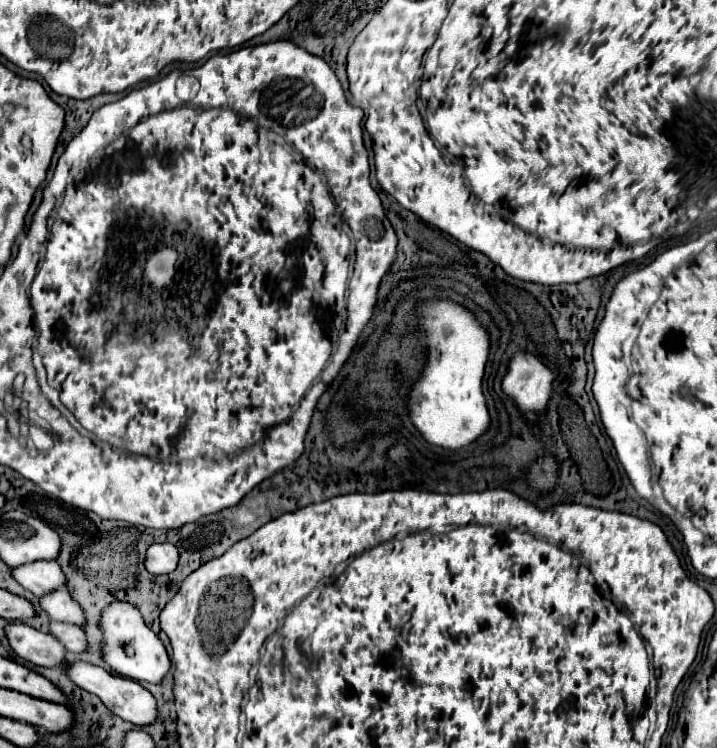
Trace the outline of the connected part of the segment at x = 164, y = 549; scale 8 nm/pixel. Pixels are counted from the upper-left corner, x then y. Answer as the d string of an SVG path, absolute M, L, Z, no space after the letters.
M161 543L161 545L151 545L147 549L147 559L145 559L145 567L149 573L153 575L165 575L175 571L179 563L179 551L175 545L171 543Z

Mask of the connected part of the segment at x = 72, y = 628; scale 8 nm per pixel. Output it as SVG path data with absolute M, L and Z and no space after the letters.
M53 621L51 623L51 633L55 637L61 639L61 643L65 645L67 651L79 655L79 653L85 653L89 649L87 645L87 637L85 637L85 631L77 625L69 625L69 623L57 623Z

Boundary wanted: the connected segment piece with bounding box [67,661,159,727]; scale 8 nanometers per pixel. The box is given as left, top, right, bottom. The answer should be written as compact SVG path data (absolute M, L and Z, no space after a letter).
M75 661L71 663L67 675L85 691L89 693L95 693L105 705L109 711L113 711L115 715L119 715L121 719L125 721L131 721L139 727L147 727L147 725L153 725L157 723L159 719L159 711L157 711L157 699L143 687L139 685L137 681L133 679L127 679L127 677L119 677L119 675L113 675L109 671L105 671L103 667L95 667L91 663L85 663L85 661Z

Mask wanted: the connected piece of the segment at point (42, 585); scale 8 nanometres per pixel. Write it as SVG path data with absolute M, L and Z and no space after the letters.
M37 561L27 563L25 567L13 569L13 577L29 589L35 597L43 597L55 589L65 589L67 579L57 561Z

